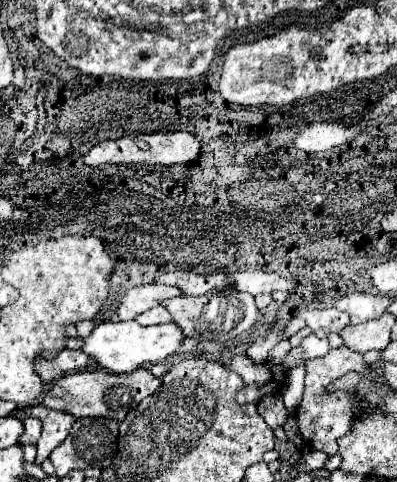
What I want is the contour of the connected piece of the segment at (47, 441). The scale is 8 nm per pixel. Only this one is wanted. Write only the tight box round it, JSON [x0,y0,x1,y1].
[24,404,76,464]

